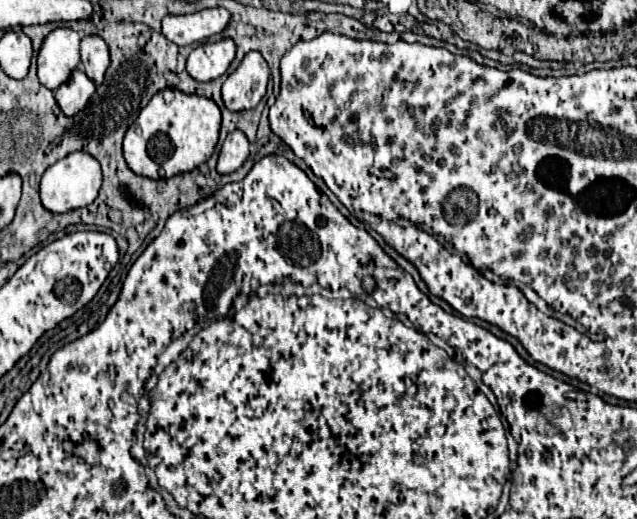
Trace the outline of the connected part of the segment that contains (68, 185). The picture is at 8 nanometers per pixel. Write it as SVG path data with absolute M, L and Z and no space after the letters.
M76 151L46 169L40 181L40 199L44 209L48 209L50 213L68 213L72 209L90 205L98 197L100 185L102 185L102 171L98 161L84 151Z

